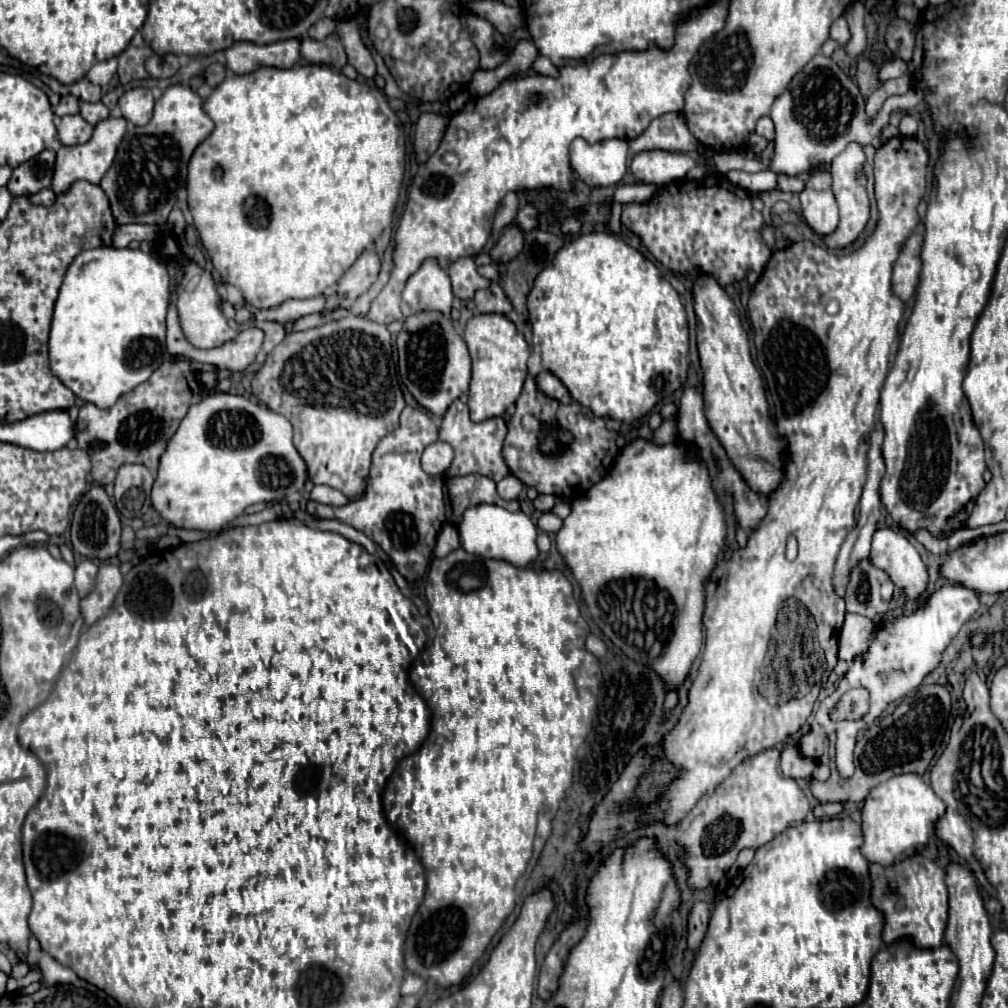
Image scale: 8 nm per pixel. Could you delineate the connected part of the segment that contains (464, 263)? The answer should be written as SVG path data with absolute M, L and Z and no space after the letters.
M464 257L464 259L458 259L456 263L452 263L448 267L448 275L450 275L450 281L452 281L454 295L462 301L472 299L478 289L484 289L490 283L488 279L478 275L476 263L474 263L472 257Z

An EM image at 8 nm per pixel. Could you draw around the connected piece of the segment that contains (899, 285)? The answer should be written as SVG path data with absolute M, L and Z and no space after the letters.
M914 233L906 245L904 251L900 253L896 265L894 265L894 275L892 275L892 283L894 283L894 293L902 299L902 301L910 301L916 293L918 287L918 275L922 269L922 259L920 259L920 249L922 249L922 233Z

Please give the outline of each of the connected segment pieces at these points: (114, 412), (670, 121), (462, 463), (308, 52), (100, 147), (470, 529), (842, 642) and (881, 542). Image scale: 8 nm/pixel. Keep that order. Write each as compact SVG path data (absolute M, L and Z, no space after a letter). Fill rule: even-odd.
M168 359L152 373L146 383L122 395L112 407L100 409L94 403L84 403L80 407L76 421L76 439L78 447L90 455L92 477L96 483L112 483L124 463L142 463L152 471L152 475L156 475L160 455L166 451L166 445L176 433L180 419L184 419L188 413L190 403L198 401L196 393L202 397L208 395L208 391L196 391L194 383L190 385L192 379L194 371L188 359Z
M668 113L656 117L648 125L648 129L640 137L628 141L628 145L634 153L650 151L650 149L688 153L698 149L698 143L694 135L688 131L688 125L684 123L684 117L680 113Z
M456 399L448 407L448 411L444 413L442 427L440 427L440 441L450 443L454 449L454 461L448 467L448 475L450 477L462 477L462 475L478 473L478 475L486 475L486 477L494 479L496 483L500 479L504 479L510 473L504 459L502 459L504 437L506 437L506 423L502 417L492 417L492 419L486 419L482 423L474 423L468 417L466 403ZM496 421L500 421L500 425Z
M332 33L324 41L314 41L310 37L302 39L300 53L308 63L328 65L328 67L334 67L338 71L346 65L346 53L344 53L344 47L342 47L342 43L340 43L336 33Z
M108 117L108 119L100 121L94 127L94 135L92 135L92 139L88 143L60 147L58 149L58 157L56 157L56 171L54 171L54 179L52 179L54 193L68 191L68 187L72 187L72 183L80 181L80 179L98 185L100 179L106 175L108 167L112 165L112 161L116 157L116 149L120 145L124 133L126 133L126 119L124 117L120 117L120 119Z
M476 505L464 513L464 519L458 527L460 545L472 555L484 555L484 559L504 559L516 567L526 567L536 559L536 525L522 511L508 511L498 505Z
M848 613L838 637L838 657L850 663L856 655L862 655L868 649L872 631L876 631L876 625L868 617Z
M886 527L878 529L872 539L872 563L886 571L892 583L908 597L918 601L928 589L928 571L916 547L906 535Z

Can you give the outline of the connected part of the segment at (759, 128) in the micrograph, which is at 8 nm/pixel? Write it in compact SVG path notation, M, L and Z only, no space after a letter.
M762 117L758 123L756 123L756 133L766 137L766 139L774 139L774 123L770 117Z

